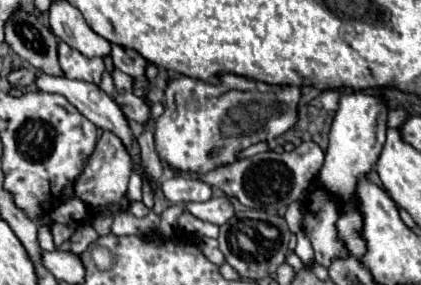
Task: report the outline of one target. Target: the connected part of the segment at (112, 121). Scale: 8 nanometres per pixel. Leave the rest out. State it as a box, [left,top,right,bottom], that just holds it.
[37,73,131,149]

